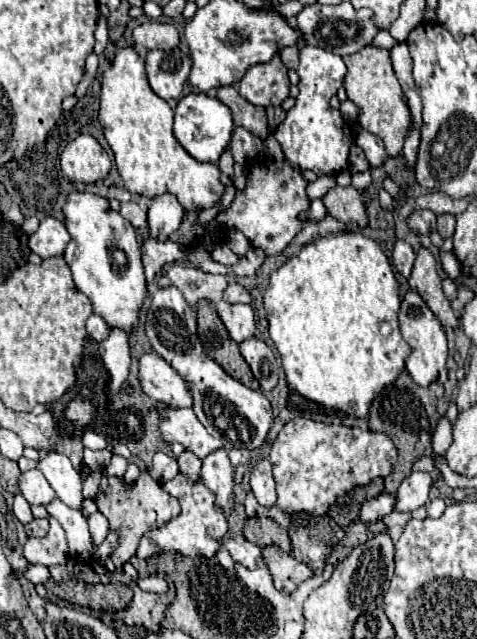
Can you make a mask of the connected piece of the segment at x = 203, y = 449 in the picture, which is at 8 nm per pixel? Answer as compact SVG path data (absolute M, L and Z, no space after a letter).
M159 408L159 432L165 442L179 442L185 450L191 450L201 460L207 454L223 448L223 442L205 430L191 408Z

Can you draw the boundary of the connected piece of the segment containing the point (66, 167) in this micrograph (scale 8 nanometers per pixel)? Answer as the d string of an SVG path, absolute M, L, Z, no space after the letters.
M89 134L77 136L61 152L61 174L69 182L91 184L103 180L109 174L109 170L111 170L109 154Z

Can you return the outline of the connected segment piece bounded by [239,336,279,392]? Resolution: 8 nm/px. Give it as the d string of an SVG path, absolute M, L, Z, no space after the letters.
M255 336L243 340L239 344L239 350L249 368L253 370L253 376L259 380L261 390L263 392L273 390L277 386L277 372L279 372L279 364L275 360L273 350Z

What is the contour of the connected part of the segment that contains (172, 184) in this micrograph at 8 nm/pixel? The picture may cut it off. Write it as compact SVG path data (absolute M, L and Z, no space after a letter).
M123 48L117 52L113 66L103 74L103 84L101 84L101 108L99 108L99 122L103 126L105 138L115 154L117 170L125 182L125 188L131 194L155 198L165 192L173 194L181 208L185 212L193 210L205 210L217 204L225 192L225 186L221 182L221 172L217 164L211 162L197 162L173 136L173 110L171 106L159 98L147 82L145 76L145 60L133 50L133 48Z

